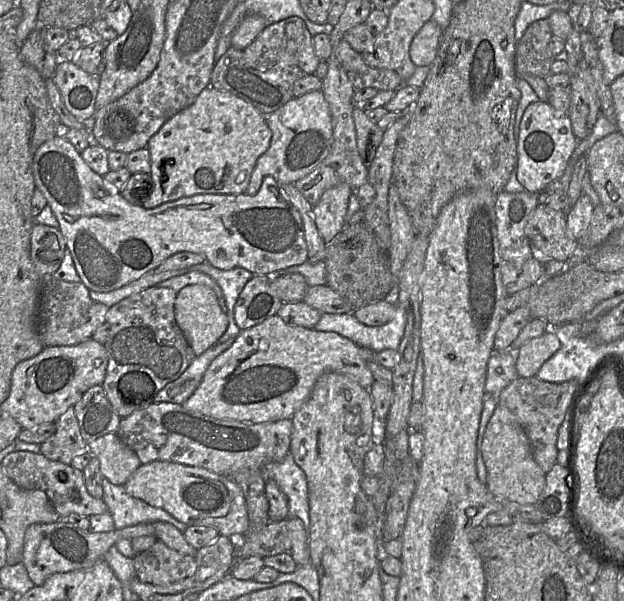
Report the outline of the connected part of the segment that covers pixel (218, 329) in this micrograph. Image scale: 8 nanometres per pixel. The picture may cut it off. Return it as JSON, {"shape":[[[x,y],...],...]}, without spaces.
{"shape":[[[199,284],[185,286],[177,292],[175,319],[196,356],[217,344],[228,327],[227,314],[222,312],[213,290]]]}

